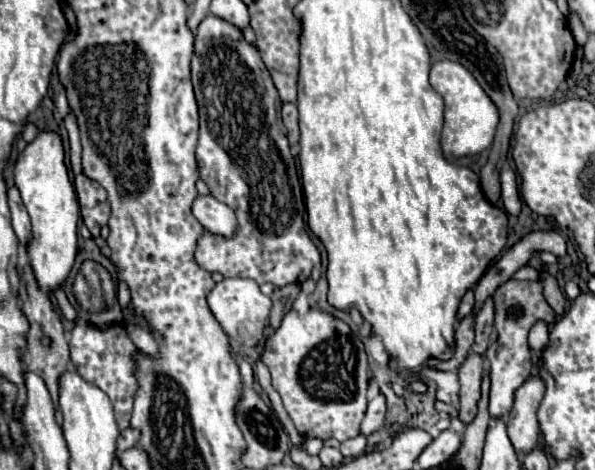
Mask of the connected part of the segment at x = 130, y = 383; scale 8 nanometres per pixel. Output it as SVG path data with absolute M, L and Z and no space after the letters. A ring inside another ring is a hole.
M79 323L71 331L69 349L71 349L71 363L73 363L75 371L81 377L85 377L87 381L101 387L109 395L113 409L115 409L119 429L127 429L129 419L131 419L131 409L133 409L133 397L137 391L137 379L133 375L135 373L133 353L137 349L135 349L133 341L129 339L125 327L111 325L111 327L101 329L101 327L89 325L89 323Z

